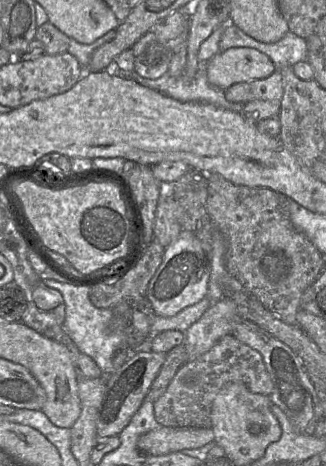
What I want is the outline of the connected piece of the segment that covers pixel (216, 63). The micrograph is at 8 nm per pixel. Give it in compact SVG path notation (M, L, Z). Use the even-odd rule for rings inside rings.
M249 47L219 52L206 68L208 81L222 90L234 84L265 79L277 69L266 54Z

